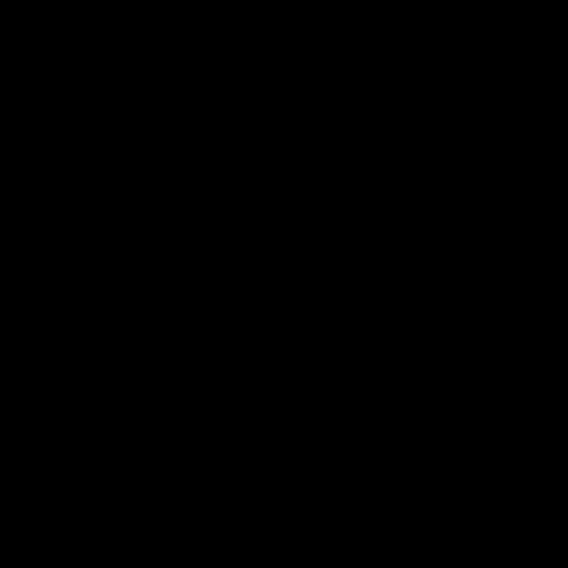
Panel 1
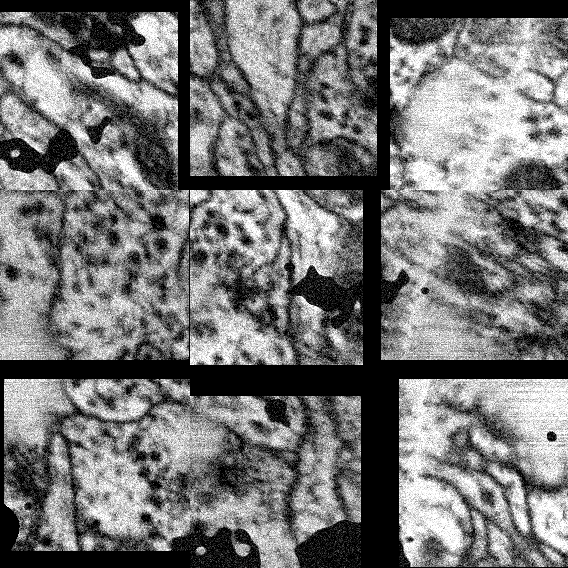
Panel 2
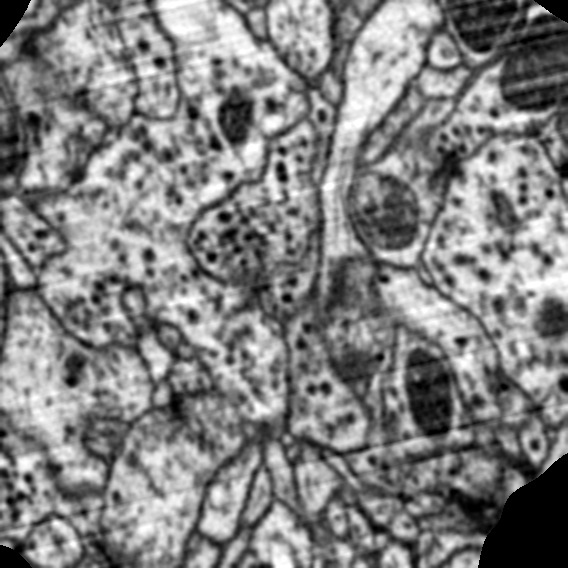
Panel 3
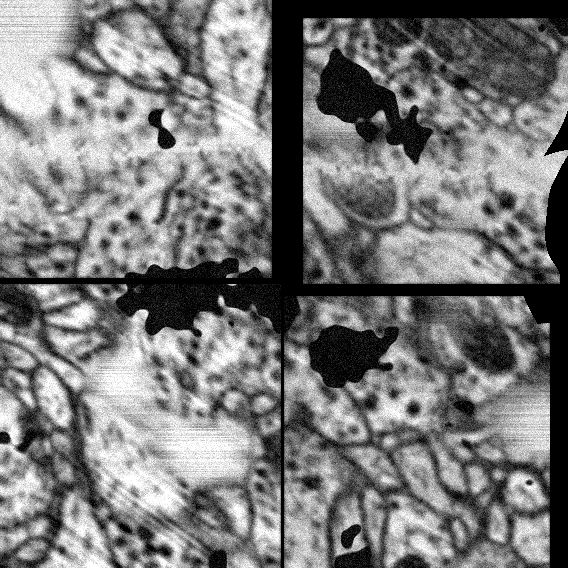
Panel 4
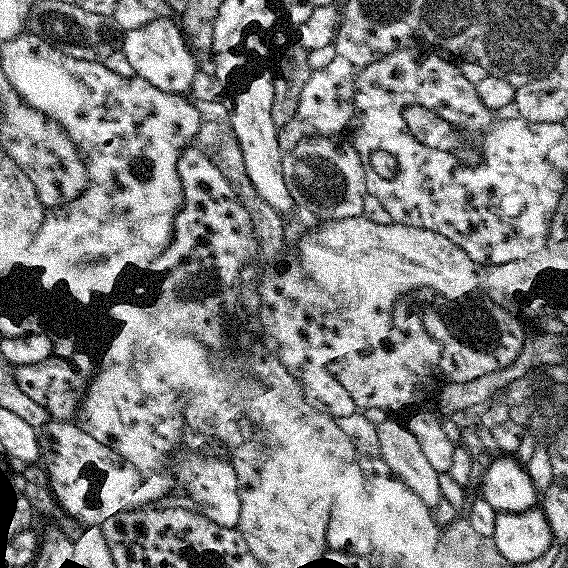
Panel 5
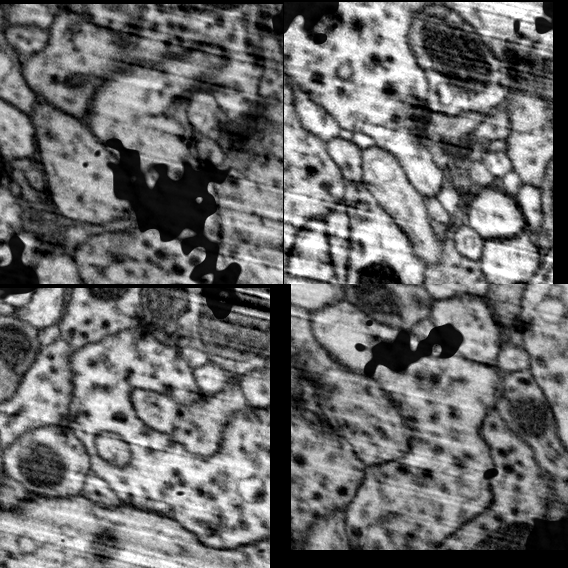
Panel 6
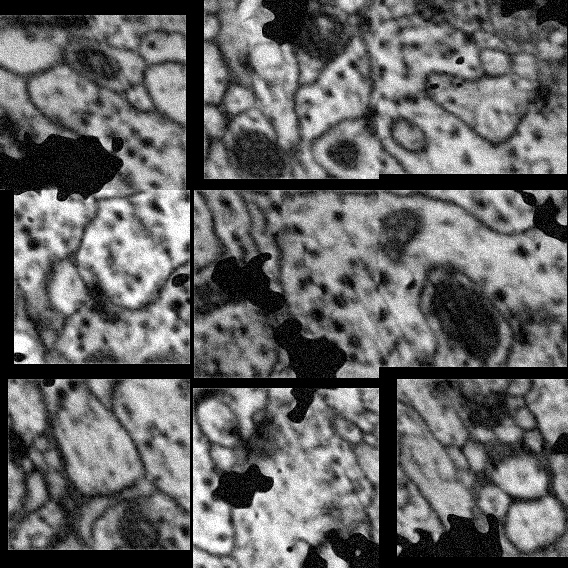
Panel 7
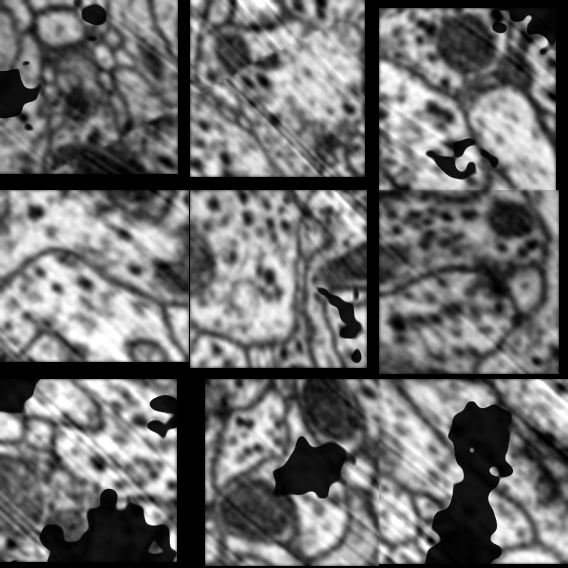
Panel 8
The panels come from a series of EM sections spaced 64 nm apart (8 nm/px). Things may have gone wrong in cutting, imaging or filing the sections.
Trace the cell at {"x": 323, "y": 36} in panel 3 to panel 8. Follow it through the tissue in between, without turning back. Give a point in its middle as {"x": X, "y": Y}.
{"x": 386, "y": 508}

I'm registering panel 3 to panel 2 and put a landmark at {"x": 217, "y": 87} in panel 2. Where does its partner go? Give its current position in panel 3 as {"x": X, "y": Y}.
{"x": 316, "y": 90}

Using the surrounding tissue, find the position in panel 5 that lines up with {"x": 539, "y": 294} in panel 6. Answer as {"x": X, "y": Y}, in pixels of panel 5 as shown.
{"x": 230, "y": 27}

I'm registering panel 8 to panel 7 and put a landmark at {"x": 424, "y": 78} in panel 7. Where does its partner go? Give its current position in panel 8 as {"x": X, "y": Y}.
{"x": 109, "y": 430}

